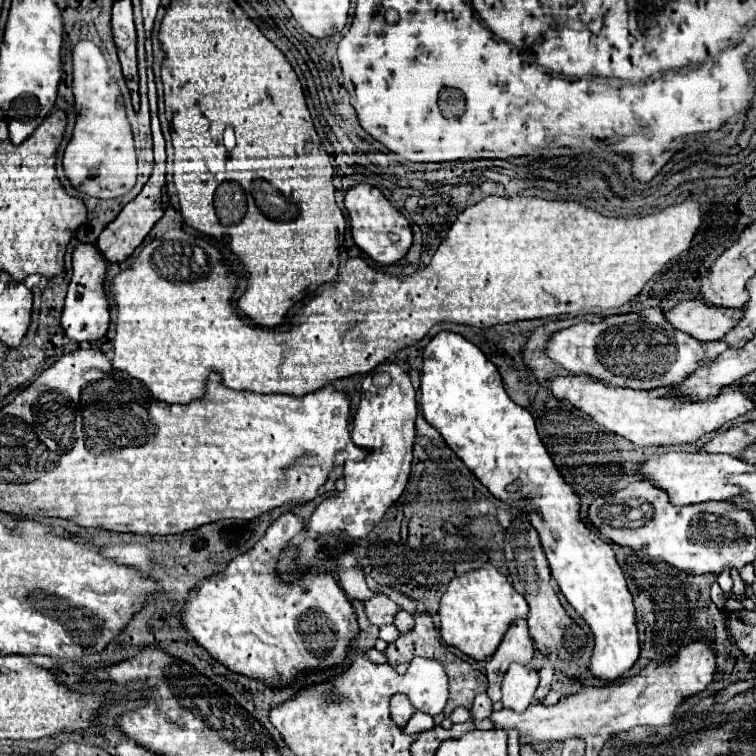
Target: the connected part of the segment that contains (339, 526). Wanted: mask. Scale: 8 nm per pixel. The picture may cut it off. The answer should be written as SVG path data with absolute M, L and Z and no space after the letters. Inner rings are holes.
M392 362L380 364L372 370L362 384L362 400L354 416L352 440L356 446L368 450L368 456L360 461L346 461L343 477L346 488L342 494L326 498L312 514L306 526L306 540L298 550L298 564L316 564L318 558L318 536L330 536L332 530L356 530L356 538L364 538L384 516L384 512L400 498L408 482L412 464L414 444L414 420L416 420L416 390L410 376ZM388 374L390 384L382 386L380 376Z

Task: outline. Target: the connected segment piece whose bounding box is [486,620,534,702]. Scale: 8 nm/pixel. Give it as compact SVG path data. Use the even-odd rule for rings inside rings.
M516 620L508 634L504 636L502 644L486 662L486 674L488 674L488 696L492 702L500 700L500 684L506 674L506 668L512 662L526 664L534 656L534 642L528 634L528 624L526 620Z

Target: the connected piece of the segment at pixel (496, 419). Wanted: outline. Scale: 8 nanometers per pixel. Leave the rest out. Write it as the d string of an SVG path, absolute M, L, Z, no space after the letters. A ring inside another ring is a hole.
M440 332L426 346L420 394L422 394L422 408L428 424L432 424L442 434L446 444L458 454L458 458L462 458L462 462L490 490L490 494L494 494L494 498L524 512L528 516L528 522L536 528L552 576L556 578L562 594L594 632L596 646L590 658L590 672L606 680L620 678L624 672L628 672L634 666L640 654L632 594L626 588L626 580L616 562L612 546L582 522L580 498L562 478L554 460L546 452L530 412L520 408L508 398L496 366L472 342L468 342L466 338L454 332ZM516 482L524 484L524 488L510 488L510 484Z

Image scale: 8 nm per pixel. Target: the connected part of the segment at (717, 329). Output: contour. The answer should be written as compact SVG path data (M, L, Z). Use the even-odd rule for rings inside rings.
M696 298L680 302L674 310L666 312L666 318L676 330L682 330L702 342L714 342L722 340L734 328L738 318L742 318L742 308L710 306Z

